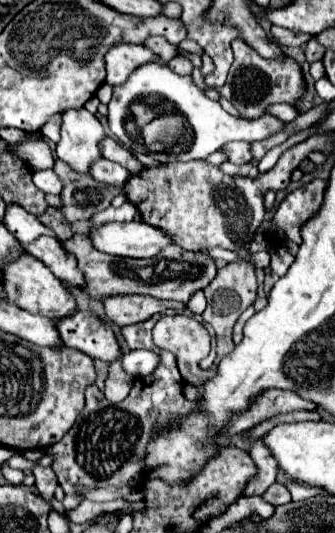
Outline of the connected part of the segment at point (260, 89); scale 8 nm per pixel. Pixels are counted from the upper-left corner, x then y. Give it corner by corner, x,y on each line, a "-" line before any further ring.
242,38
232,40
232,50
234,50
234,62
226,84
218,88
218,92
224,98
228,98
242,116
252,118
252,114
262,114
262,110
274,102
294,104
304,94
304,78
300,66
290,56
264,60

